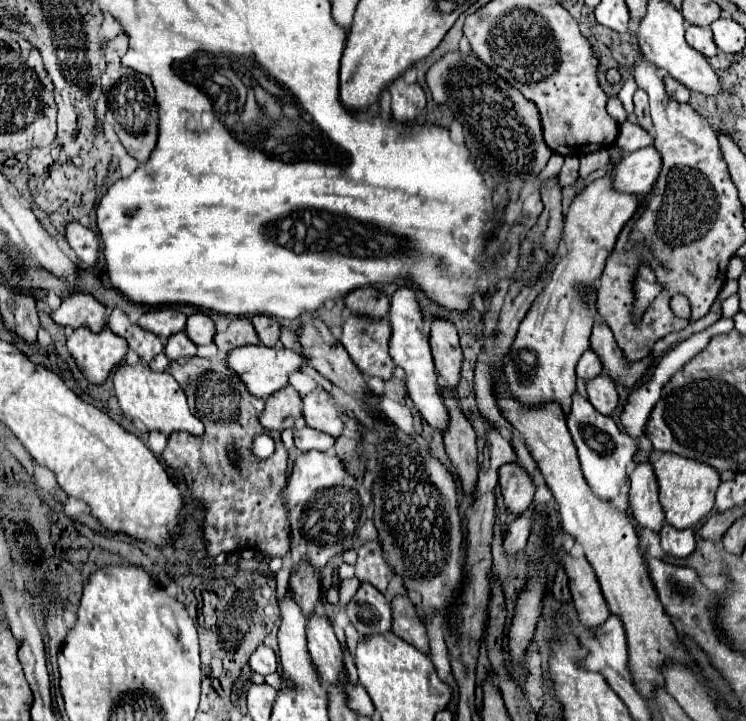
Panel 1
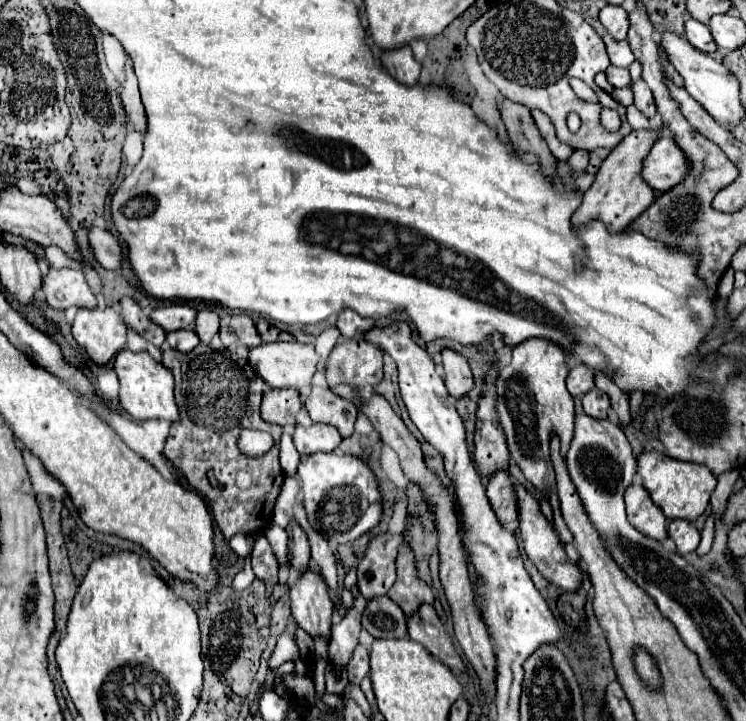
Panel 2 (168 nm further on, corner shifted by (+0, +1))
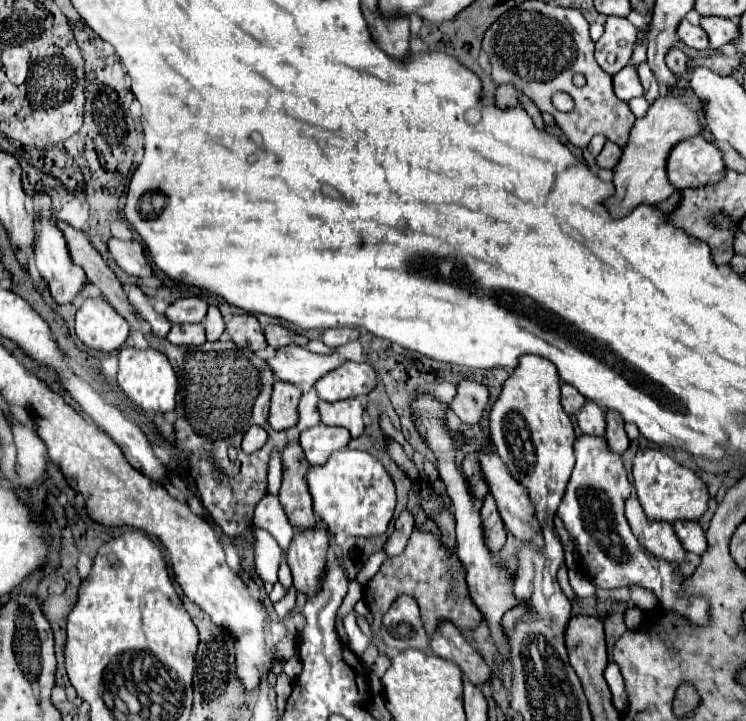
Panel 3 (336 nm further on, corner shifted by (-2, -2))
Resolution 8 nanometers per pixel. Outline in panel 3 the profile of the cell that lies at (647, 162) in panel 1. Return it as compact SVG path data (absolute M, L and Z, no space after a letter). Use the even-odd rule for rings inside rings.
M700 134L678 142L666 160L666 174L676 190L718 182L724 170L726 166L718 146Z

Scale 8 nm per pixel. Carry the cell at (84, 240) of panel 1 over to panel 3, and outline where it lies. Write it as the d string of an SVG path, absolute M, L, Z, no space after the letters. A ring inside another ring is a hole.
M118 238L108 240L108 250L114 262L130 276L152 276L152 270L144 256L144 246L140 242L124 242Z

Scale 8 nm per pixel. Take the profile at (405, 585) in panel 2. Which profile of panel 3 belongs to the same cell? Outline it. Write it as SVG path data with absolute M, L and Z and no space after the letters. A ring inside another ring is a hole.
M414 530L404 552L398 558L384 560L384 564L370 588L370 602L372 602L372 606L376 606L380 610L388 610L390 604L400 594L410 594L412 598L416 598L416 602L420 606L422 626L428 634L432 634L436 630L438 618L446 618L446 620L454 622L456 626L468 628L468 630L474 630L482 622L480 610L474 606L474 602L468 596L462 564L456 558L450 558L444 544L440 540L436 540L432 534Z

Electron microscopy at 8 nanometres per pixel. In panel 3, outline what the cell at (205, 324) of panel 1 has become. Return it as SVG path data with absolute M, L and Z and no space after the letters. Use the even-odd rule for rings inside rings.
M210 306L208 308L208 314L206 314L206 340L208 342L214 342L220 338L220 334L224 332L224 322L222 322L222 314L216 306Z

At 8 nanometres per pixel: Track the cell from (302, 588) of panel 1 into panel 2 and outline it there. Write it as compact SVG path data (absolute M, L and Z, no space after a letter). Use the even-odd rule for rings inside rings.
M290 521L288 527L288 537L290 537L290 563L294 569L298 571L306 571L308 563L310 563L310 545L308 545L308 537L302 531L302 527L296 521Z

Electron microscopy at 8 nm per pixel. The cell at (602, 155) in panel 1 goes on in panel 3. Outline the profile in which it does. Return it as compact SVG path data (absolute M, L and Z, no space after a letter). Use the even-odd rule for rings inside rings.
M606 142L604 148L602 148L602 152L596 156L596 166L598 166L598 168L612 170L612 168L616 166L620 154L622 154L622 148L620 148L620 146L616 146L614 142Z

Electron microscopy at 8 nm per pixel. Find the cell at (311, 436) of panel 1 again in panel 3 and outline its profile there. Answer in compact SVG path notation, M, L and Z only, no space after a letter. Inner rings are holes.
M318 424L314 428L300 432L300 446L304 450L306 460L312 466L326 464L330 454L346 448L348 442L350 442L350 432L346 428L338 428L338 426Z

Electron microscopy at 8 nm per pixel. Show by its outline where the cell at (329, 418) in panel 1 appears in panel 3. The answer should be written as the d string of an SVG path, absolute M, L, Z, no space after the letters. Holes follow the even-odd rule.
M358 398L338 400L338 402L318 400L318 412L322 424L342 426L352 434L352 438L358 438L364 432L364 420L362 420L364 408Z

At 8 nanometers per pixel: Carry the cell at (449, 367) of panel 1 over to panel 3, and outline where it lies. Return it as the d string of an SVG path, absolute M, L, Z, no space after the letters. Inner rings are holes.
M460 380L458 392L450 404L452 412L466 424L476 424L488 404L488 390L480 382Z

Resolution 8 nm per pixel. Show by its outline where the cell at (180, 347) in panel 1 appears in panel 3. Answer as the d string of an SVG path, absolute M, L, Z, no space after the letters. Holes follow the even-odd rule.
M182 324L172 326L172 330L166 336L168 342L178 346L200 346L206 342L204 338L204 324Z

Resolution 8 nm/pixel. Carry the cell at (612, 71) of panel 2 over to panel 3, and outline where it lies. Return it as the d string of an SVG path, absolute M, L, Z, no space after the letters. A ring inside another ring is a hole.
M628 64L618 74L614 74L612 80L614 80L614 94L620 100L628 102L636 96L642 96L642 84L638 82L638 74L636 74L636 68L632 64Z

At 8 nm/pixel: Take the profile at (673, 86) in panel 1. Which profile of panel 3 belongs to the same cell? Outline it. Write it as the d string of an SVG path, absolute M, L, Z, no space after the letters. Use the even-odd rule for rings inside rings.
M672 48L666 56L666 66L672 70L674 76L682 76L688 70L688 58L680 48Z

